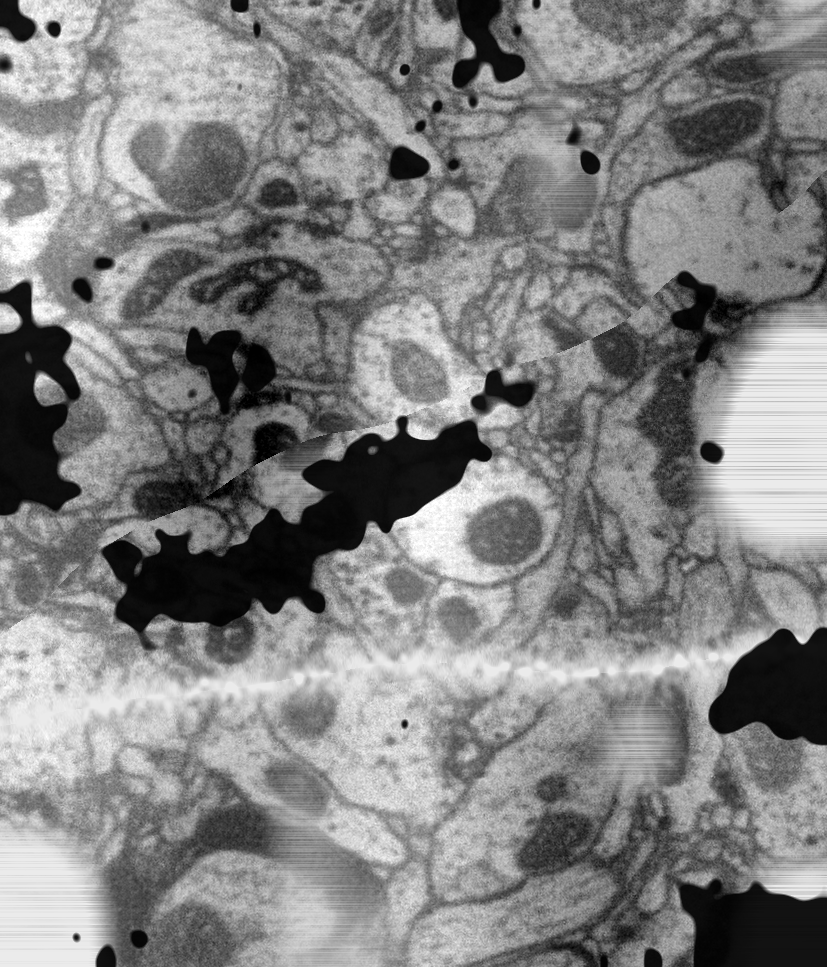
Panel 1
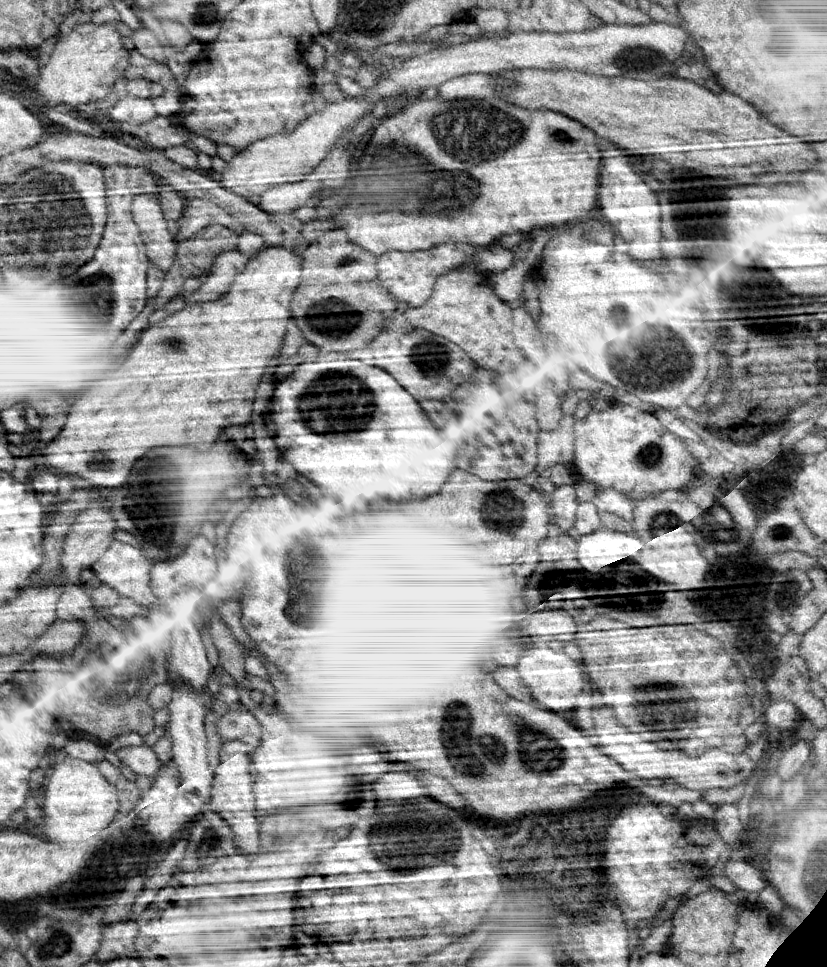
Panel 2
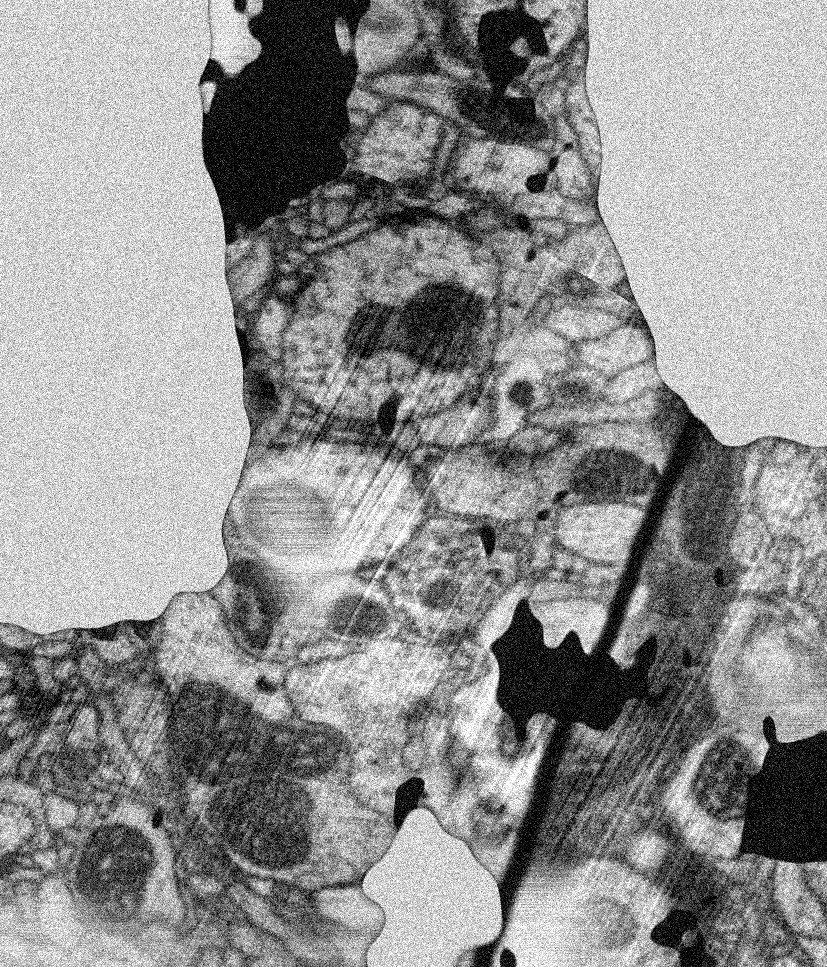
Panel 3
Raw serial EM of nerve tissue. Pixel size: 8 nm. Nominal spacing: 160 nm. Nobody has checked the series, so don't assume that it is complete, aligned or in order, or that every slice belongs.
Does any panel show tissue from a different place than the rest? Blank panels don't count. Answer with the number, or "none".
none

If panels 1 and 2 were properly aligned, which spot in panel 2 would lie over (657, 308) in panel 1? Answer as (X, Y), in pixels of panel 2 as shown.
(98, 511)

